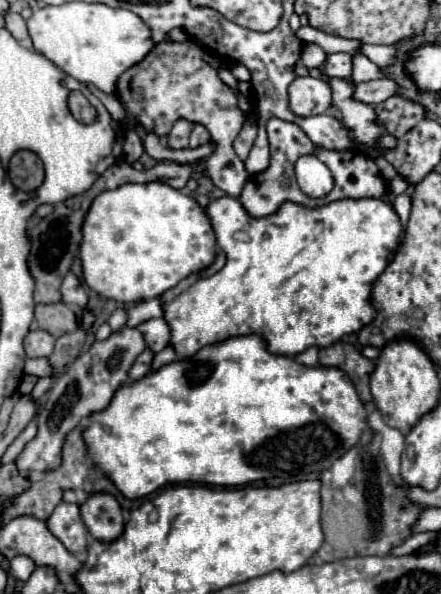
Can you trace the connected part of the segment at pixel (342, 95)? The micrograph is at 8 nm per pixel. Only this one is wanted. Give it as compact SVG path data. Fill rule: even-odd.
M330 78L328 84L332 86L334 94L334 106L340 110L342 124L350 130L350 138L354 142L362 142L368 146L370 156L380 156L376 150L376 142L382 144L382 148L394 148L396 138L390 136L382 126L376 124L376 112L370 104L358 102L354 98L354 82L342 80L342 78Z

